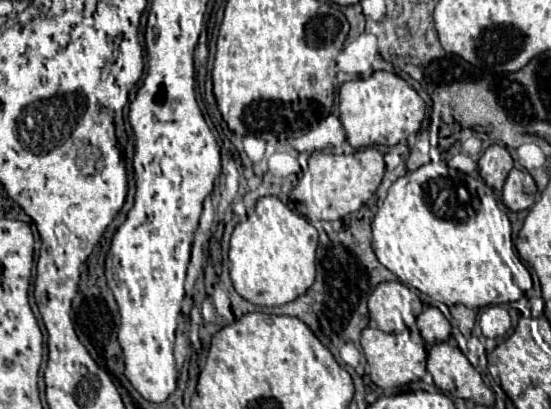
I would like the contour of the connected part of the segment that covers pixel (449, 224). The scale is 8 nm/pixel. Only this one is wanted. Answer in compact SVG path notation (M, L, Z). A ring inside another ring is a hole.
M428 163L428 165L422 165L420 169L400 177L398 181L392 183L390 191L388 191L388 197L384 201L384 205L378 209L374 221L372 221L372 249L378 257L378 261L388 269L392 271L406 287L414 287L418 289L420 293L436 299L436 301L442 301L446 303L448 307L450 305L456 305L456 303L462 303L466 307L486 307L486 305L500 305L500 303L512 303L512 301L518 301L528 290L533 286L532 278L526 267L522 264L519 254L514 247L512 240L512 227L511 223L504 211L498 206L497 200L494 198L494 191L482 181L482 179L476 179L472 175L466 175L462 171L456 171L456 169L450 169L446 163Z

